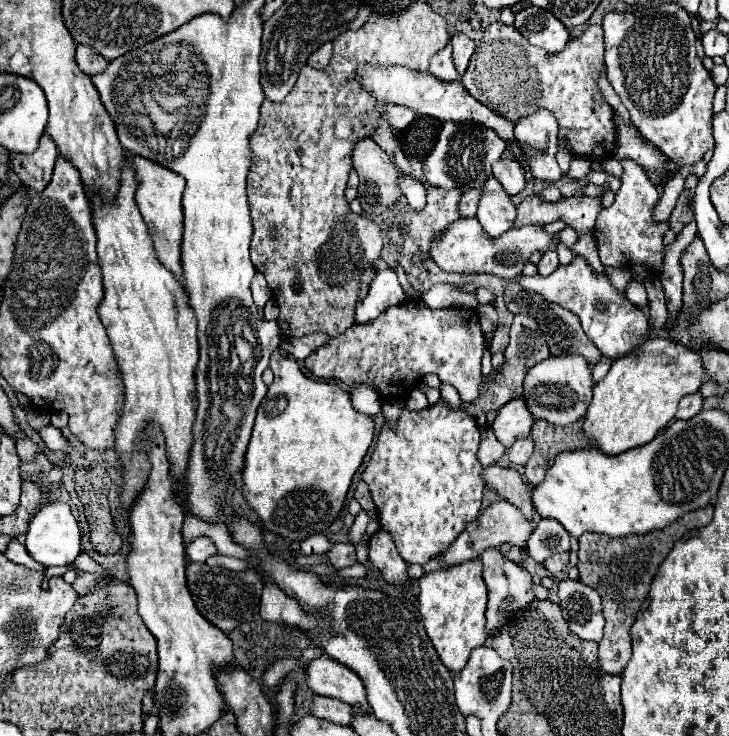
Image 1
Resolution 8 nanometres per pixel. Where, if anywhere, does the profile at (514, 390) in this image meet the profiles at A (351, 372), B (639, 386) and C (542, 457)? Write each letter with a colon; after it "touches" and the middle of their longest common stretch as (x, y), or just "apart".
A: touches (479, 392)
B: apart
C: apart

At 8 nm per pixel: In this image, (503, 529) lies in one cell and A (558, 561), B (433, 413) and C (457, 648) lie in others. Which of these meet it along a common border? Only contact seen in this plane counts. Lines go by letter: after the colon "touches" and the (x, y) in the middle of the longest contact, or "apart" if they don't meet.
A: apart
B: touches (459, 533)
C: touches (464, 561)

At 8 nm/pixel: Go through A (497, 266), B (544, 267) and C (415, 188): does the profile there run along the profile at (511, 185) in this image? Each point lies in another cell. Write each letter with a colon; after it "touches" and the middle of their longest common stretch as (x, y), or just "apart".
A: apart
B: apart
C: apart

